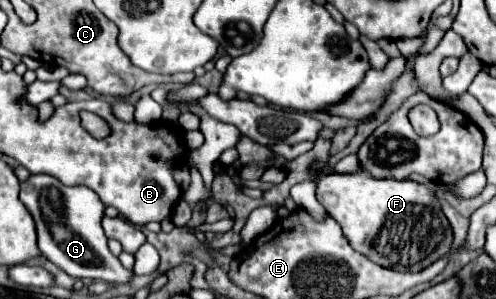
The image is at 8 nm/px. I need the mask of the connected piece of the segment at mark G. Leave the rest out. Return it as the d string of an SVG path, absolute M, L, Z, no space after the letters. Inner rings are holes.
M30 175L20 187L20 201L34 217L40 253L62 271L78 279L102 279L108 283L124 283L132 277L132 271L124 269L106 245L102 229L104 203L92 189L62 185L52 175Z

